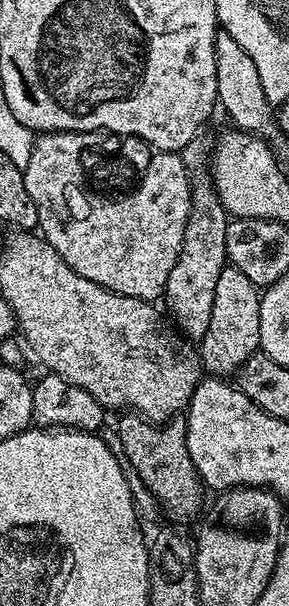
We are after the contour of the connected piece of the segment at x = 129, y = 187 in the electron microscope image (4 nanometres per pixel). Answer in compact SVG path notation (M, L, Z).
M65 131L63 134L80 143L80 151L76 151L76 175L80 175L80 191L84 191L84 195L92 195L92 199L104 199L104 203L124 203L124 199L140 195L140 187L144 187L144 179L148 179L152 163L160 159L160 151L151 151L139 141L125 141L111 133Z

